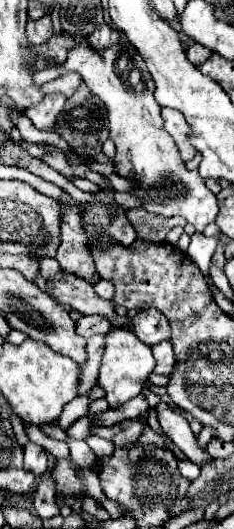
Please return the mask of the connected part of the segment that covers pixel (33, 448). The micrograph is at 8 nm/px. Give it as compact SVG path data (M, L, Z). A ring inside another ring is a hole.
M27 443L23 449L25 449L25 469L31 471L37 477L45 475L47 469L49 469L47 453L39 445L35 445L35 443Z

